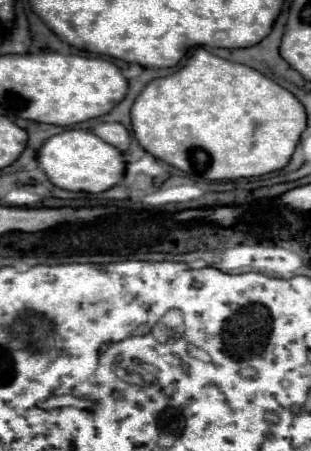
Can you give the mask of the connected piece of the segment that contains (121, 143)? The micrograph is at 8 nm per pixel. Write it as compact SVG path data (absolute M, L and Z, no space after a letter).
M99 123L93 129L93 133L99 135L109 145L117 147L119 151L127 151L129 149L129 131L121 123Z

